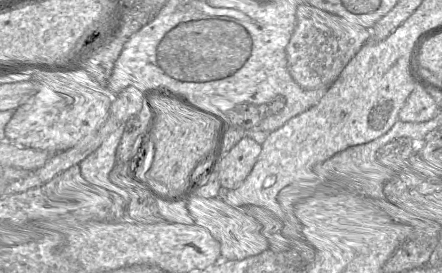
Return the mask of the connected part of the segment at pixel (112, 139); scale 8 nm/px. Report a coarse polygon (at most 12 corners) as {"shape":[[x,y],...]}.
{"shape":[[124,126],[78,164],[89,183],[119,190],[109,180]]}

